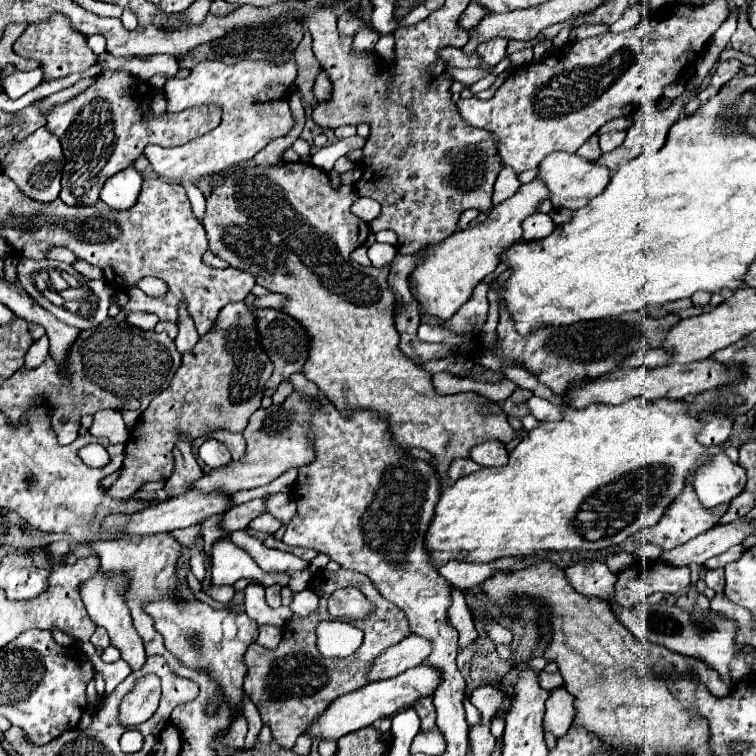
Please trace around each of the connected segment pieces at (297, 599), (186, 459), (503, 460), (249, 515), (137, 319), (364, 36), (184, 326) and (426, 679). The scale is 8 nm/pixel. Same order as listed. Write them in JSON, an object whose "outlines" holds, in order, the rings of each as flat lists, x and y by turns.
{"outlines":[[[304,589,300,593,294,593,292,603,290,603,290,609,296,615,306,617,306,615,310,615,310,613,314,613,318,609,318,595,312,589]],[[182,437,176,443,176,447,172,449,172,455,174,455,174,473,172,473,172,477,164,485,164,493,168,497,180,495,182,493,180,487,184,487,184,483,192,483,192,479,198,479,200,473,202,473,202,469,196,463,190,447,192,447,192,439,190,437,188,439]],[[484,441,470,449,470,459,482,467,502,467,508,463,508,453,500,441]],[[260,497,260,499,252,499,248,503,242,503,238,507,232,507,230,511,224,513,224,521,222,521,222,527,228,531,228,533,234,533,238,529,246,529,248,523,252,519,256,519,258,515,266,513,266,499]],[[130,313,128,323,140,329,154,329,154,325,158,323,158,317,154,313]],[[364,25,356,35,354,35,354,41,352,41,352,47,360,53,368,53,374,49,374,45,378,43,380,35,376,35,368,25]],[[178,305,178,335,174,339,176,347,180,353,188,353,192,351,192,347,196,345,196,339,198,339,198,331,192,323,192,317,188,315,188,309,186,305]],[[418,665,414,669,404,671,398,677,392,679,384,679,384,681,376,681,376,683,368,683,348,695,342,695,340,699,336,699,336,703,330,703,326,707,326,711,316,717,310,727,304,731,306,735,310,735,310,739,318,739,318,741,338,741,340,737,348,735,350,731,358,731,362,727,372,725,376,719,384,719,384,717,392,717,400,711,404,711,406,707,414,707,414,703,424,697,424,695,432,695,434,689,438,687,440,679,438,679,438,671,428,667,428,665]]]}

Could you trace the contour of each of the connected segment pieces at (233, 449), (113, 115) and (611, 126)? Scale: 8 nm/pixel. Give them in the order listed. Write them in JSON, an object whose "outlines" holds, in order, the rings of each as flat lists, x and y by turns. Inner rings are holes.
{"outlines":[[[220,429,220,431,208,433,208,437,224,443,224,445,228,447,228,451,232,453,232,459,240,459,240,455,244,455,244,437,242,437,242,433,236,433,236,435,234,435,234,433,230,433,230,431]],[[104,71,98,81,80,93,80,97,54,107,48,113,48,131,60,137,66,165,62,171,60,199,68,205,92,205,98,199,104,181,134,165,142,149,150,143,162,147,184,145,220,125,220,105,208,103,184,109,182,113,154,115,150,101,154,89,150,83,128,71]],[[622,117,622,119,614,119,614,121,608,121,606,125,600,127,600,133,610,133,610,131,626,131,630,127,630,119]]]}

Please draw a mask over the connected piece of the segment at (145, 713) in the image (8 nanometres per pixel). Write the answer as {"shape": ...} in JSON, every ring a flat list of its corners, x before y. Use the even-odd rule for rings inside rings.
{"shape":[[148,674,137,680,134,687,124,695,118,717,124,727,144,723,159,705,161,681,154,674]]}

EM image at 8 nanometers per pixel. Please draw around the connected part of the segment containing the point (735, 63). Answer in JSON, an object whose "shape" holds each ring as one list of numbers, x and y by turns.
{"shape":[[728,59,728,61,722,61,716,69,716,73,712,75,712,81,710,85,706,87,706,93,708,95,716,95,738,71,742,69,742,63,738,59]]}

